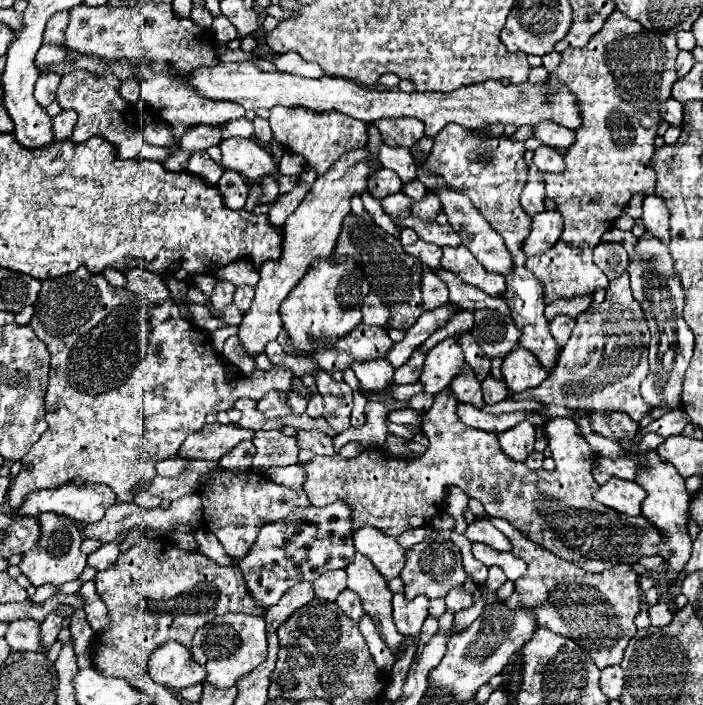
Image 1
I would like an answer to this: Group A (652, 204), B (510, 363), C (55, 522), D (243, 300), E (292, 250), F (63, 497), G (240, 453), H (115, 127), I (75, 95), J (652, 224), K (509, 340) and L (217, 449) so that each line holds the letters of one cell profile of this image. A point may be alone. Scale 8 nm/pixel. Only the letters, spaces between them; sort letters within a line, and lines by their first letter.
A J
B
C
D
E
F
G
H I
K
L

